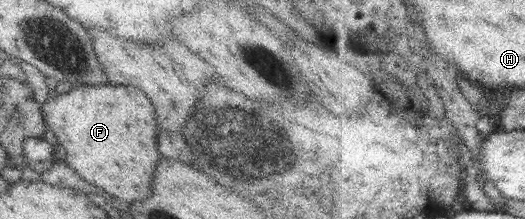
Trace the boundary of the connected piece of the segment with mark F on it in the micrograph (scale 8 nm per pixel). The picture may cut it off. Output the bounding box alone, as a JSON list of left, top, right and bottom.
[40,85,160,201]

